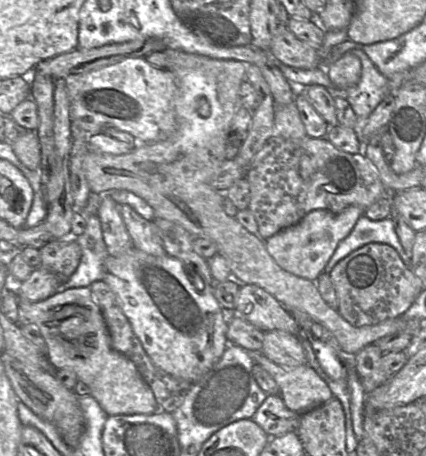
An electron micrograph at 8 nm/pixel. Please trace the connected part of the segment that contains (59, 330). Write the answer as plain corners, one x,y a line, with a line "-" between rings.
89,287
66,289
38,302
18,296
17,299
20,321
22,319
38,327
53,370
72,370
78,381
89,387
90,395
108,416
153,414
158,411
154,393
135,364
114,348
101,310

